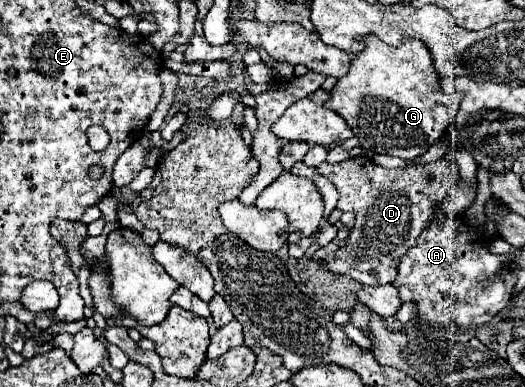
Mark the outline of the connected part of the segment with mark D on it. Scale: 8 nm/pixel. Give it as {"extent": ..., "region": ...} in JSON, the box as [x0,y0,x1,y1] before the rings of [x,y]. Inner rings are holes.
{"extent":[317,156,461,286],"region":[[[355,156],[337,164],[321,162],[317,170],[335,184],[339,192],[337,210],[355,214],[355,228],[349,234],[349,244],[339,248],[337,258],[327,258],[325,264],[331,272],[347,274],[363,286],[391,284],[395,280],[401,256],[415,244],[429,222],[441,218],[441,214],[435,216],[437,208],[461,180],[459,166],[451,156],[395,170],[387,170],[369,158]],[[359,232],[361,240],[357,240]]]}

